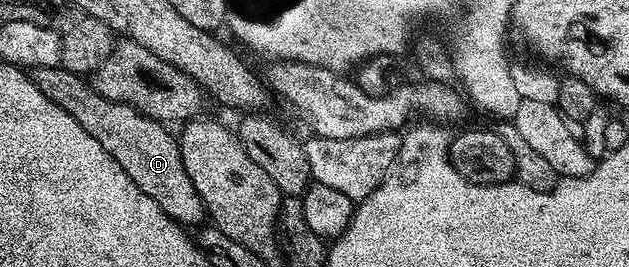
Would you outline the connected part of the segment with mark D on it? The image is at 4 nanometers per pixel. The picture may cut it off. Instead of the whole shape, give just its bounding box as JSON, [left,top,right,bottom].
[29,65,205,225]

